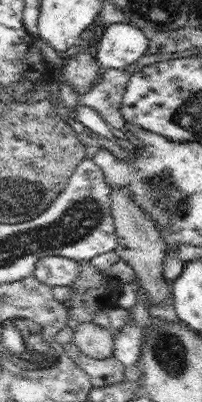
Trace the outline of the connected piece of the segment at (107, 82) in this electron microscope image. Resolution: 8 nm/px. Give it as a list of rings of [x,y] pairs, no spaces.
[[[107,68],[102,70],[99,82],[85,96],[78,99],[78,104],[95,109],[110,127],[121,130],[121,132],[126,131],[121,105],[128,79],[135,72],[135,69],[126,71],[125,69]]]

